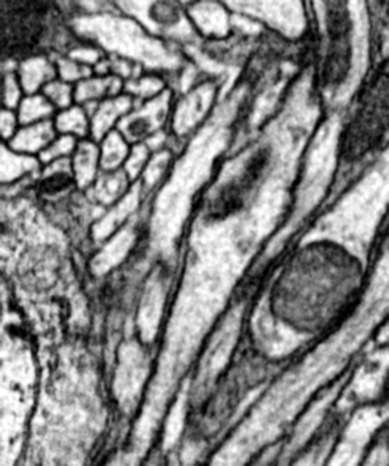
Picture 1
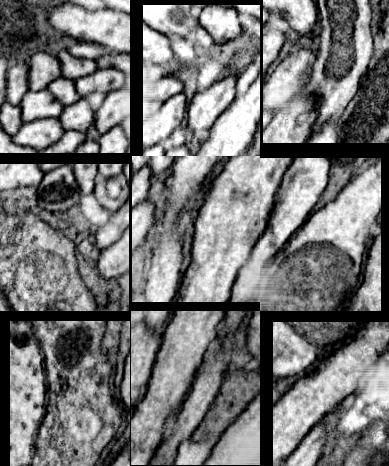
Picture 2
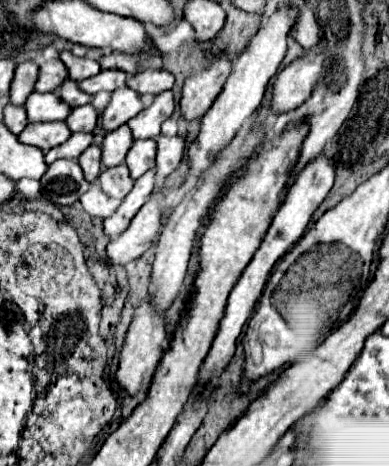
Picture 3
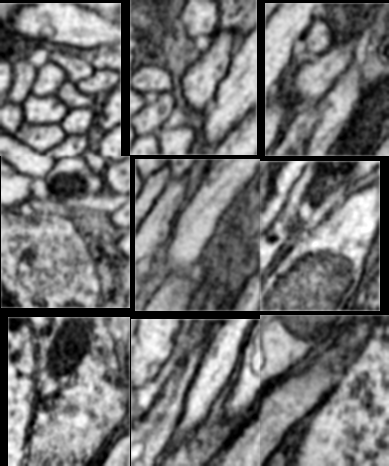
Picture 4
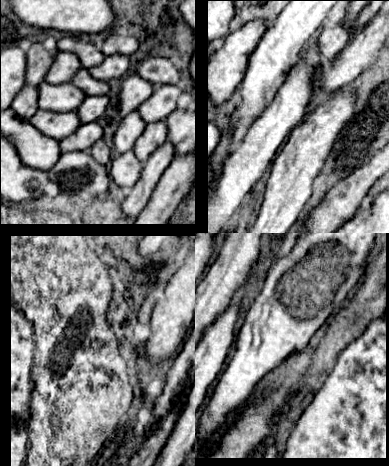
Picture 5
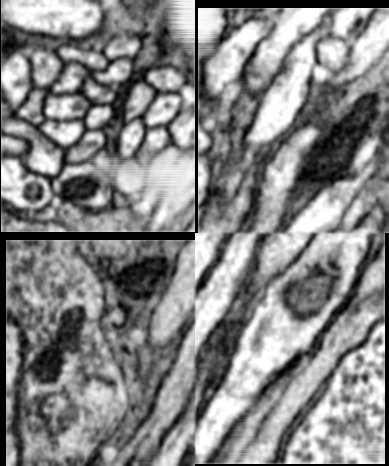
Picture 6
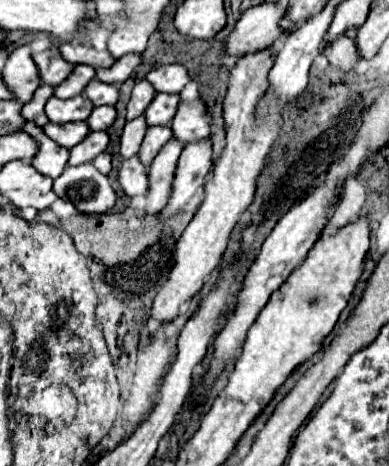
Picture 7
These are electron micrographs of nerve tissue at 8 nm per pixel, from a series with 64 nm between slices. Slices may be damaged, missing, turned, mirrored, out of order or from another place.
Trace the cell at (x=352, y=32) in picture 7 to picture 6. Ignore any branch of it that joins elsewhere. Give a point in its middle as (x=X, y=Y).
(x=348, y=22)

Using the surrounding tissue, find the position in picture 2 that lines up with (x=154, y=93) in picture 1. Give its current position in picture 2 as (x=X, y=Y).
(x=167, y=97)

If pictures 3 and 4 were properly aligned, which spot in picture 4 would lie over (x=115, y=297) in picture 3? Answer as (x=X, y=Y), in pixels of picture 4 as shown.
(x=115, y=294)

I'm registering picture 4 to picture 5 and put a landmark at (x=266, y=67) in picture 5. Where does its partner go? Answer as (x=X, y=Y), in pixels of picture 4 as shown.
(x=250, y=65)

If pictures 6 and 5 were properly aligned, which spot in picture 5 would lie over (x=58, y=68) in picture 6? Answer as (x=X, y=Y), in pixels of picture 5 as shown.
(x=58, y=59)

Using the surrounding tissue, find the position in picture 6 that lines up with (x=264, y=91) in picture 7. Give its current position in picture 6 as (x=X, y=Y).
(x=267, y=98)

